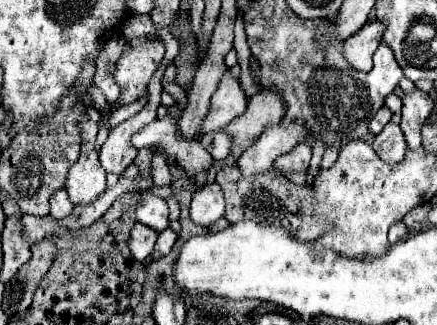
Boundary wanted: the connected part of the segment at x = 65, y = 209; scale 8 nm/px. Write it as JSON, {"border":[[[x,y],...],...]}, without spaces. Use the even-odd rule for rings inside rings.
{"border":[[[64,188],[56,190],[56,192],[50,196],[50,216],[52,216],[52,218],[62,220],[62,218],[66,218],[66,216],[72,212],[72,208],[74,208],[74,204],[70,202],[70,198],[68,198],[68,194],[66,194]]]}

